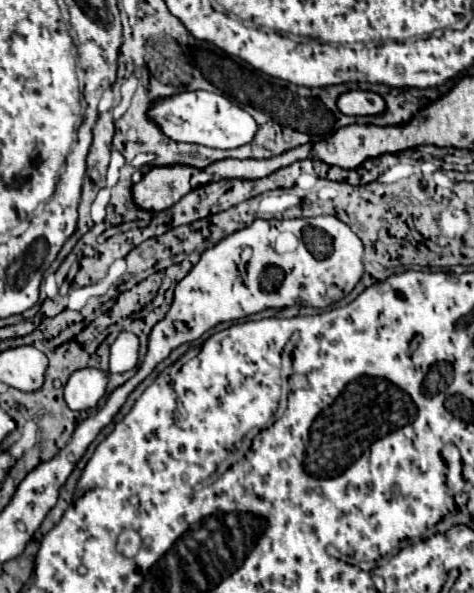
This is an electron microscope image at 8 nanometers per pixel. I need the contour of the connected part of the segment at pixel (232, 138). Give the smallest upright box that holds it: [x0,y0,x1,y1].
[147,90,257,148]

